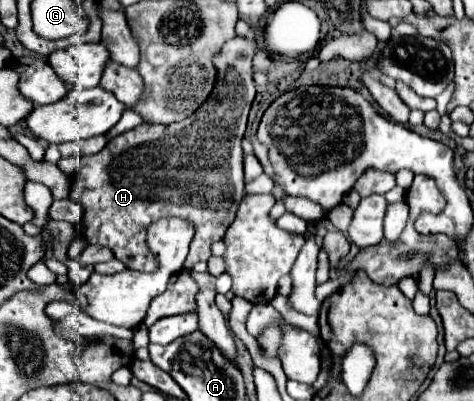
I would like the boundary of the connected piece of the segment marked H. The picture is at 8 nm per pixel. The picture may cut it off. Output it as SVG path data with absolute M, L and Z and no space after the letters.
M234 37L224 43L214 55L216 83L206 103L198 107L194 115L174 125L138 125L116 139L112 139L100 153L82 157L80 167L72 177L70 199L80 201L84 207L84 239L90 245L102 245L114 251L116 259L136 271L156 271L158 261L148 249L146 229L158 217L182 217L194 225L194 239L186 257L184 269L192 269L196 261L206 261L212 255L212 243L220 241L236 217L238 205L244 197L244 175L242 175L242 137L246 131L246 119L254 101L254 79L252 79L252 57L254 43L246 37Z

